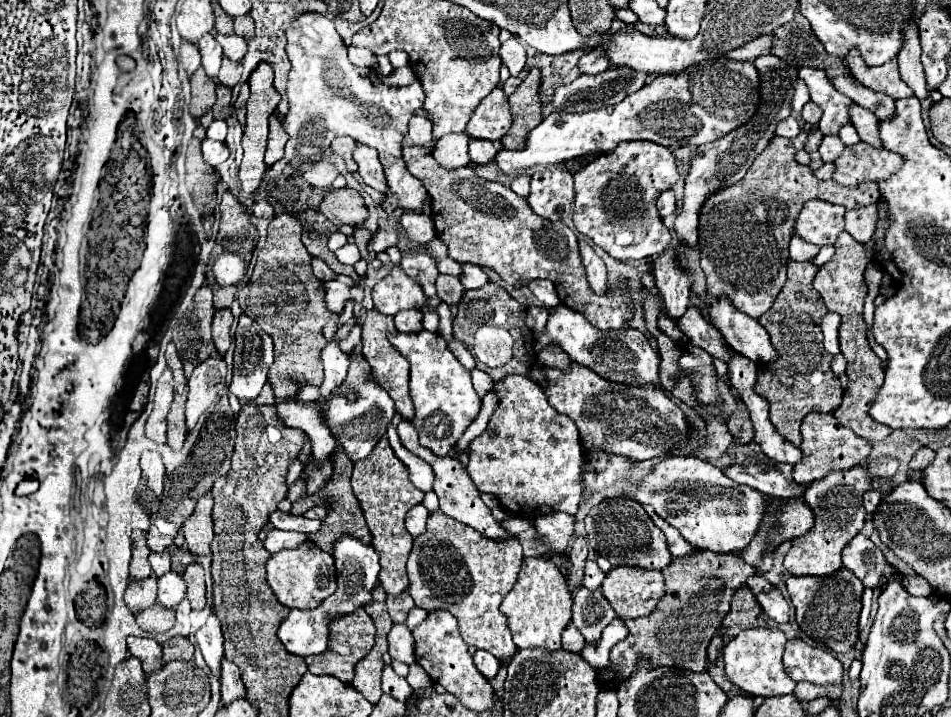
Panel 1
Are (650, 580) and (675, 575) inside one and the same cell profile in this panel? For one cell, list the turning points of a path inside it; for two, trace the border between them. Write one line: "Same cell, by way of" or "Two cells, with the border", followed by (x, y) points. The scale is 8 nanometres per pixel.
Two cells, with the border (624, 622), (649, 615), (654, 611), (658, 601), (661, 601), (664, 594), (665, 579), (661, 570)

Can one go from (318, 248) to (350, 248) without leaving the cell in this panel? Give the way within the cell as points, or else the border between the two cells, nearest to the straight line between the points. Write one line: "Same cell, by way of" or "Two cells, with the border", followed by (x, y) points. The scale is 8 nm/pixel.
Two cells, with the border (334, 253), (336, 254), (338, 261), (341, 261), (346, 265), (354, 266)

